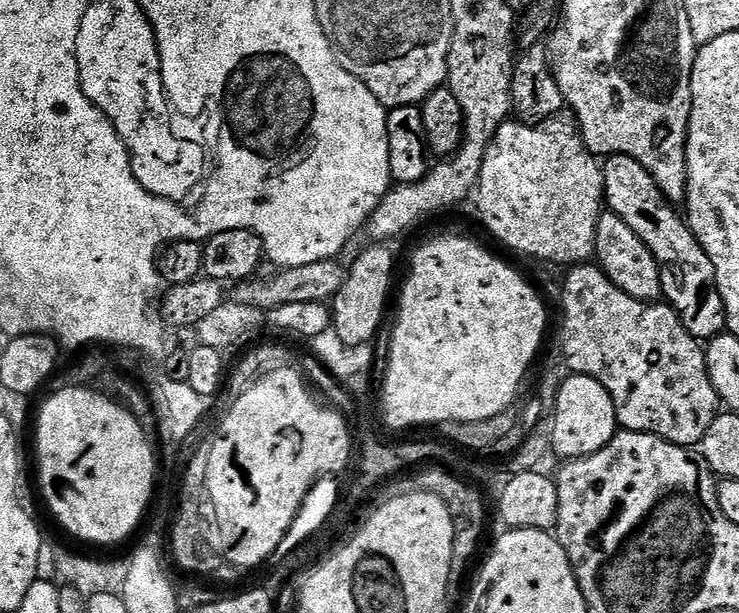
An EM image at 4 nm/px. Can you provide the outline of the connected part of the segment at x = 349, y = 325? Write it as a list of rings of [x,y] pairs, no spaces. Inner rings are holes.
[[[376,242],[371,245],[347,269],[344,284],[340,292],[331,301],[332,328],[338,334],[340,344],[350,348],[367,345],[368,340],[376,336],[380,323],[384,320],[384,311],[388,308],[388,295],[392,292],[392,271],[396,260],[392,257],[391,247]]]

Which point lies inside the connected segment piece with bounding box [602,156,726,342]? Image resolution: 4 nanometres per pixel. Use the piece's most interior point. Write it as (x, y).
(687, 278)

